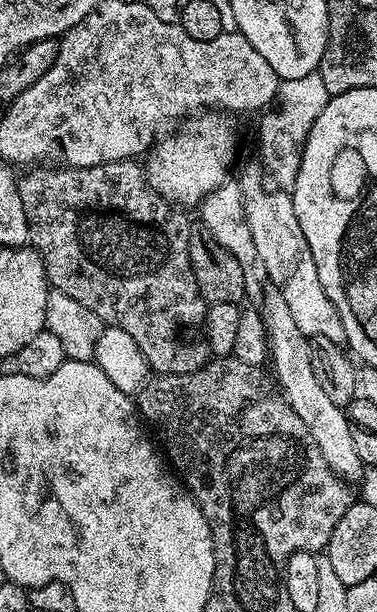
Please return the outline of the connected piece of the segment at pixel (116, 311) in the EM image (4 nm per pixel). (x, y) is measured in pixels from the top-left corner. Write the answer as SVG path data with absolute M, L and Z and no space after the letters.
M133 159L117 160L111 164L101 164L91 168L72 168L69 166L34 166L29 169L26 177L18 181L20 199L23 202L27 226L30 229L29 243L44 262L46 278L55 292L68 294L68 298L76 298L80 306L88 306L92 314L96 314L107 325L114 325L132 336L132 340L141 350L149 367L158 374L187 376L205 367L212 359L210 344L206 341L206 299L196 286L196 274L192 274L192 262L188 258L188 238L192 220L185 216L179 205L165 200L159 192L150 189L146 183L146 173L141 163Z

